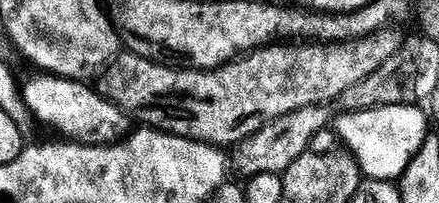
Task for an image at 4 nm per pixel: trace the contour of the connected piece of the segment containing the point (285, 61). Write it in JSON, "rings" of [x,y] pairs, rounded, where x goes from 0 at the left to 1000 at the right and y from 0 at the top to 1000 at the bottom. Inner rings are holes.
{"rings":[[[884,123],[866,153],[852,153],[847,172],[831,172],[820,192],[797,192],[790,212],[740,212],[733,202],[720,207],[715,222],[620,222],[601,232],[595,251],[576,251],[569,271],[556,271],[535,296],[531,310],[517,310],[501,330],[497,350],[456,350],[451,340],[424,340],[426,350],[405,350],[399,330],[371,330],[369,305],[355,300],[342,281],[328,281],[317,261],[289,261],[278,281],[264,286],[223,374],[221,448],[237,488],[253,493],[273,542],[289,567],[319,586],[319,611],[333,616],[337,631],[358,645],[378,645],[392,665],[410,665],[417,685],[444,685],[451,704],[478,704],[501,734],[515,729],[515,704],[524,714],[542,714],[554,690],[567,680],[576,655],[592,645],[606,606],[622,596],[631,576],[640,576],[649,557],[667,557],[677,537],[695,537],[704,517],[754,517],[763,493],[774,488],[779,468],[795,438],[804,438],[804,419],[813,419],[813,399],[831,399],[831,379],[841,379],[841,360],[850,360],[859,340],[868,340],[868,320],[877,320],[877,300],[886,300],[886,281],[895,281],[895,261],[904,261],[904,241],[913,241],[923,187],[920,158],[897,153],[897,128]]]}

